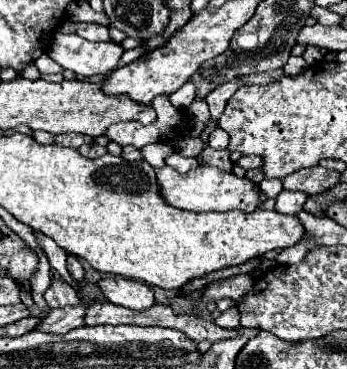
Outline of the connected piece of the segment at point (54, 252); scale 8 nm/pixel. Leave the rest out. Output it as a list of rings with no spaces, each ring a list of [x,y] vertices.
[[[37,233],[37,241],[39,241],[39,245],[43,247],[43,251],[47,253],[51,267],[53,267],[65,281],[69,281],[69,285],[73,285],[75,289],[79,289],[79,283],[75,283],[73,279],[69,279],[69,273],[67,273],[67,253],[65,253],[61,247],[57,247],[57,243],[53,243],[53,239],[49,239],[49,237],[45,237],[45,235],[39,235],[39,233]]]

